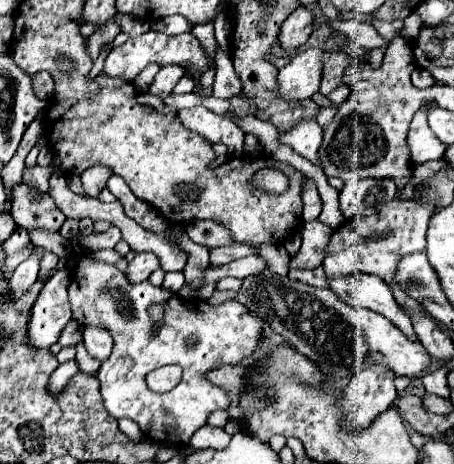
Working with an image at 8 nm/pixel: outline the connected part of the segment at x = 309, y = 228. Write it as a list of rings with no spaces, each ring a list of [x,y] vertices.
[[[319,219],[303,222],[298,230],[303,241],[298,253],[292,257],[290,269],[294,269],[294,267],[316,269],[322,263],[323,252],[328,245],[333,230]]]

